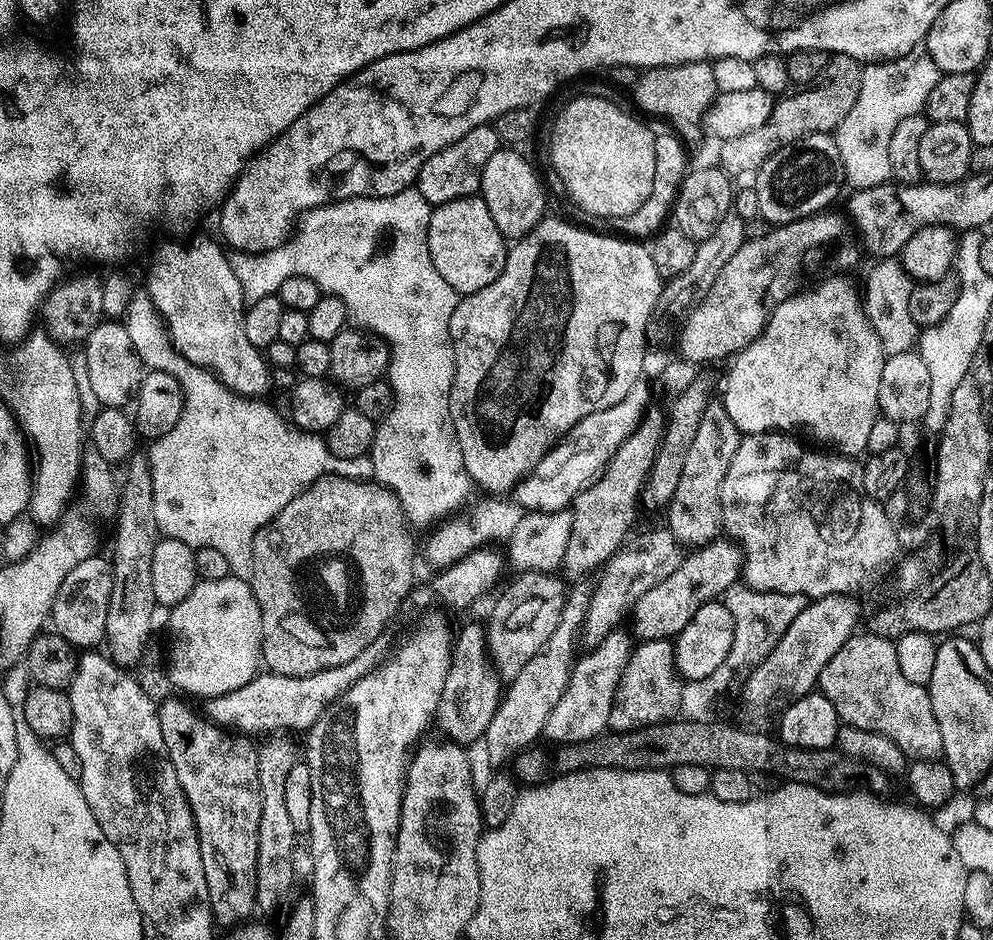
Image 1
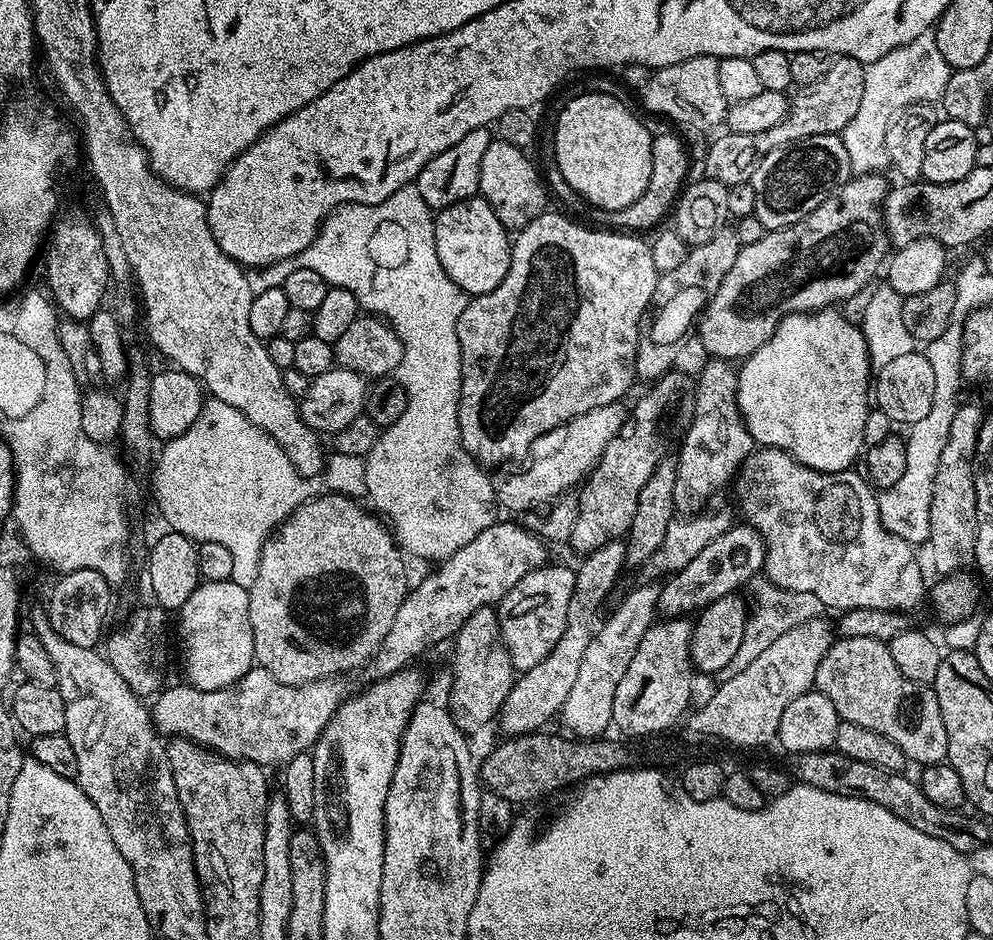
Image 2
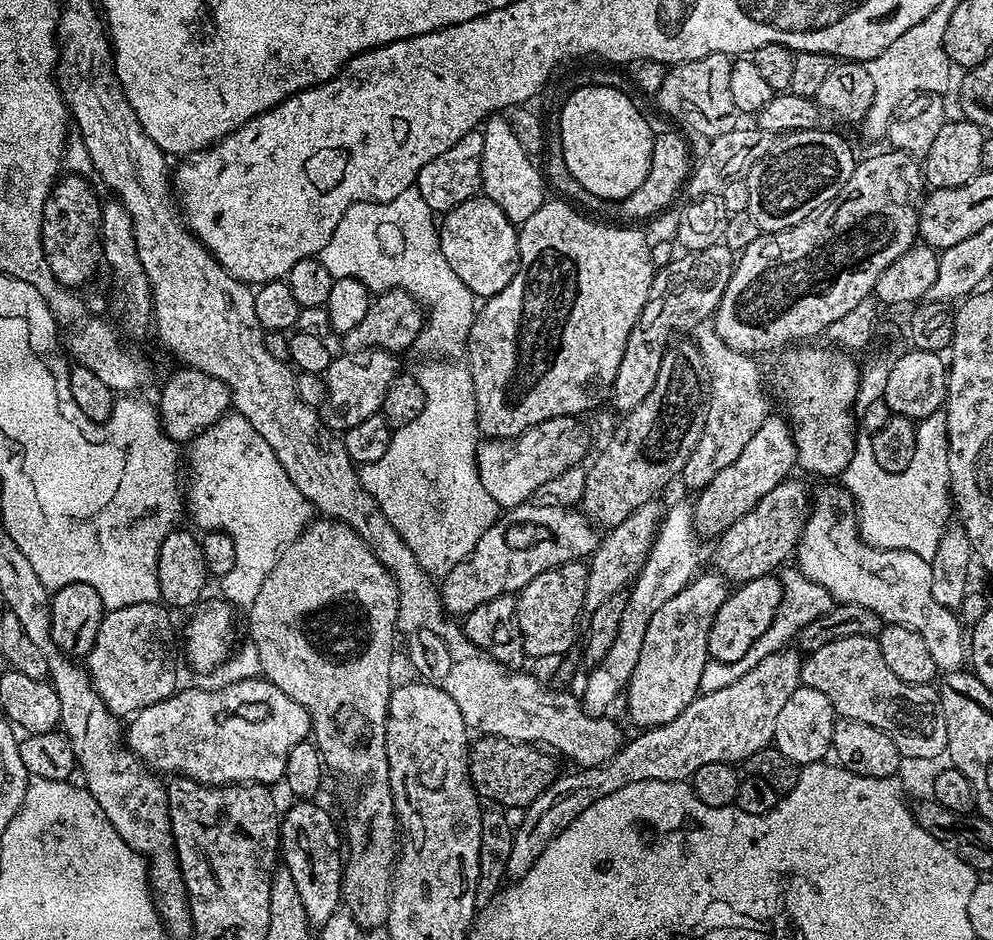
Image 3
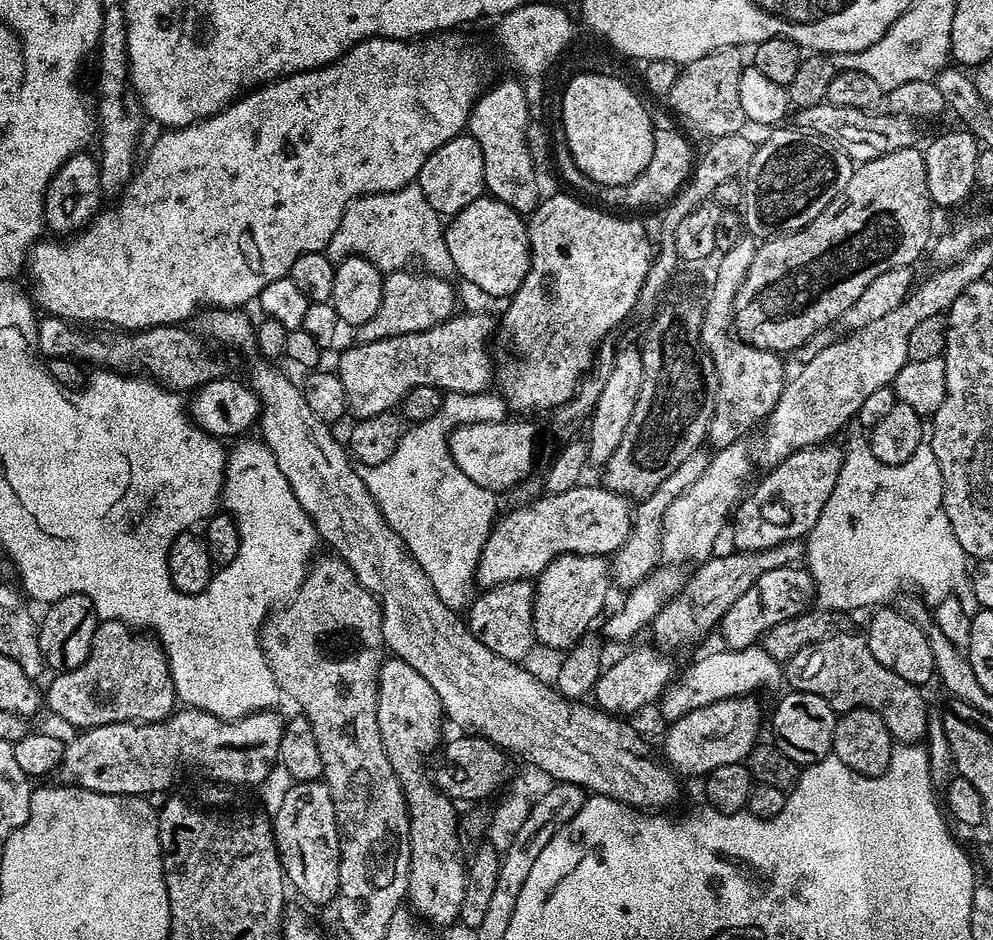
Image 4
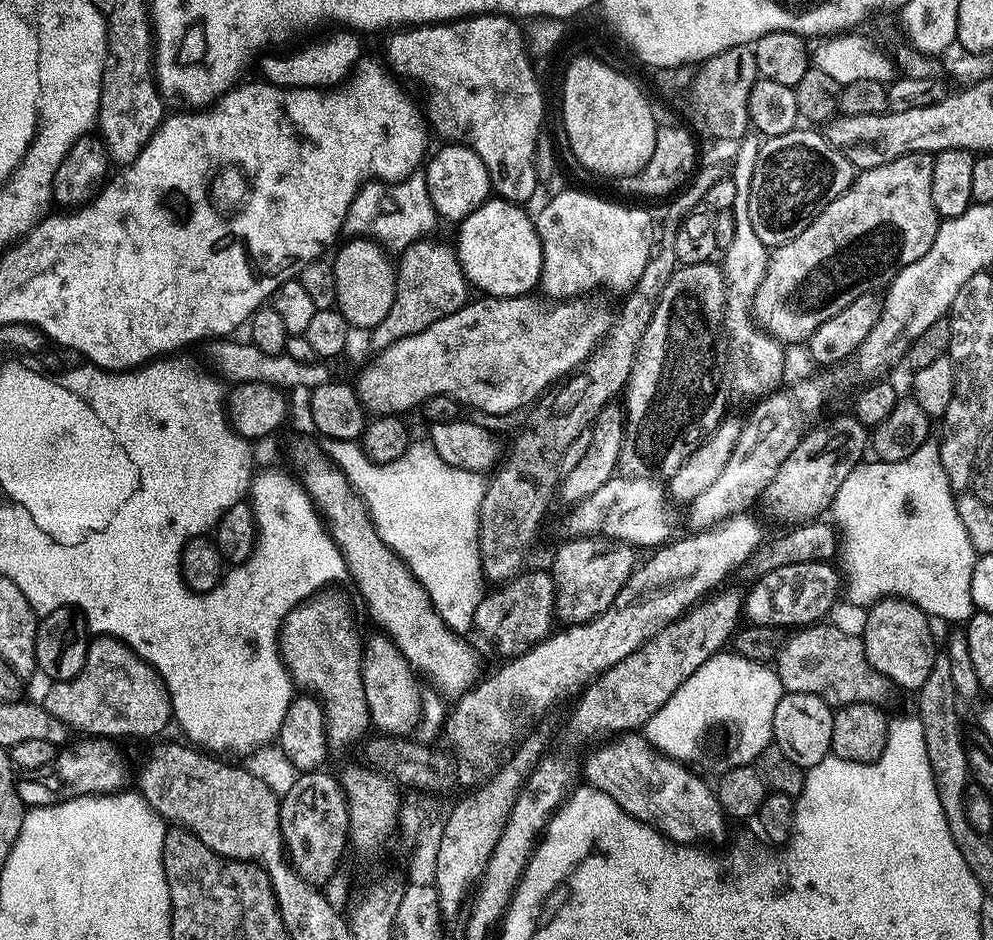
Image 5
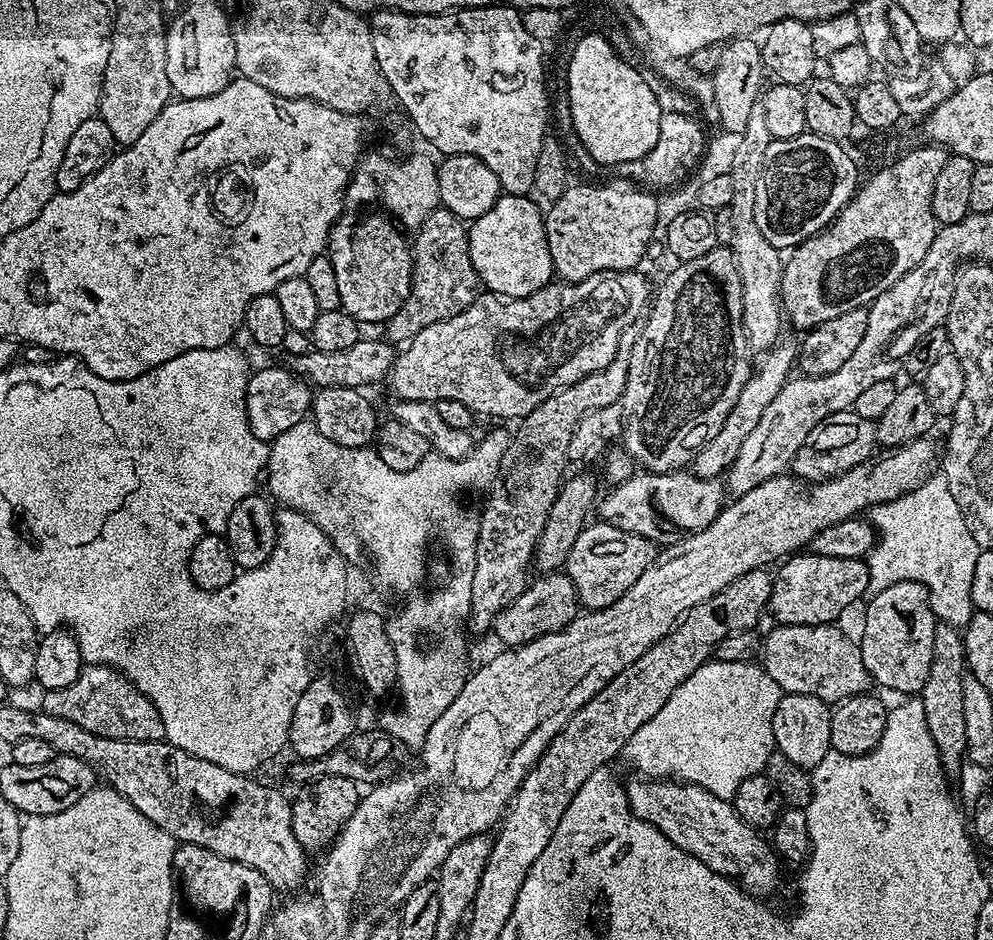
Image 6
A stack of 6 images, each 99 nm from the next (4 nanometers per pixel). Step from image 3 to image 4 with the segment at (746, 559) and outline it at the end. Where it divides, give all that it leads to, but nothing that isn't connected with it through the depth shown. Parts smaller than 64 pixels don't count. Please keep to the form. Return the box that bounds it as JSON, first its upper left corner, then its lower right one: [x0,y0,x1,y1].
[730,442,845,552]

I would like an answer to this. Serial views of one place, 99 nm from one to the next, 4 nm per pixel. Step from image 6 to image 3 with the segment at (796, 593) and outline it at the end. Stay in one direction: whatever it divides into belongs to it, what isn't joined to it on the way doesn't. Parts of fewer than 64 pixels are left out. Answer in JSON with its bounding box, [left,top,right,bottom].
[709,575,781,664]

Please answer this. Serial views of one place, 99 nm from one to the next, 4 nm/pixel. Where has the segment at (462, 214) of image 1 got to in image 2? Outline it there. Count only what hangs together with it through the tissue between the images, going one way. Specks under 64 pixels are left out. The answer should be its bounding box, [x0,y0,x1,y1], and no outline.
[434,194,512,297]

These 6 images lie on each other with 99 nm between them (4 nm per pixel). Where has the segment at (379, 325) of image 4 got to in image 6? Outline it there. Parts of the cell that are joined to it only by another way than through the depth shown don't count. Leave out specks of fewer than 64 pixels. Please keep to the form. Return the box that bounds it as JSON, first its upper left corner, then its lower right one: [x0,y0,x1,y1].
[386,206,478,346]

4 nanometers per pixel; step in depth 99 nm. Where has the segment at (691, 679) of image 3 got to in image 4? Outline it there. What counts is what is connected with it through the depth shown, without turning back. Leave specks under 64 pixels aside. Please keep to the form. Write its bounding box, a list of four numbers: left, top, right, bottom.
[650,540,806,650]

